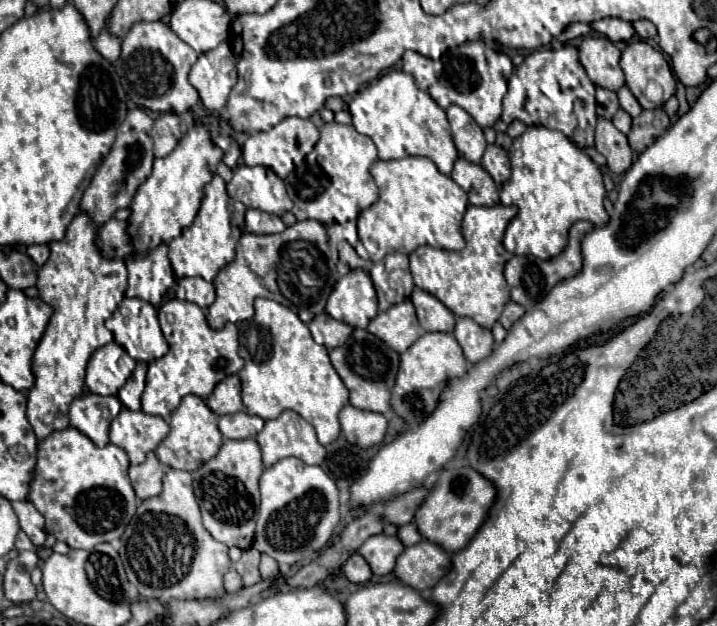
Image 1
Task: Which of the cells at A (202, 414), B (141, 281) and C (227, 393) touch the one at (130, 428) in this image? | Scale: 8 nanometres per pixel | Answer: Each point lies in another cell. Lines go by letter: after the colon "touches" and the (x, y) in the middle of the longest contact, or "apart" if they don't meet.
A: touches (165, 435)
B: apart
C: apart

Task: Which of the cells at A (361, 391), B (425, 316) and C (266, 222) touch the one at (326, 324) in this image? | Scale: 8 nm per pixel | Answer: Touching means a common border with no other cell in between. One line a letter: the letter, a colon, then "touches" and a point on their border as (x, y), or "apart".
A: touches (343, 343)
B: apart
C: apart

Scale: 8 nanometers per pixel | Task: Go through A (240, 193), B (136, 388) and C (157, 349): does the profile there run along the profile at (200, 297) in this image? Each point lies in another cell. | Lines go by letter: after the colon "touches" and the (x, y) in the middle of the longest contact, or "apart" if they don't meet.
A: apart
B: apart
C: apart

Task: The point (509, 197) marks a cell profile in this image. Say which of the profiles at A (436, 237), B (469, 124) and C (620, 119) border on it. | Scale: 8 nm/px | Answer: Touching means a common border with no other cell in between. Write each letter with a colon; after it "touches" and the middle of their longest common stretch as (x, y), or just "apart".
A: apart
B: apart
C: apart

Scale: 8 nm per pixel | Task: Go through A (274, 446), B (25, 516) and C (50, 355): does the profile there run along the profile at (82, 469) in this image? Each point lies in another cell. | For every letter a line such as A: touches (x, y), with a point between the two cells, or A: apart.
A: apart
B: touches (39, 512)
C: touches (53, 431)

